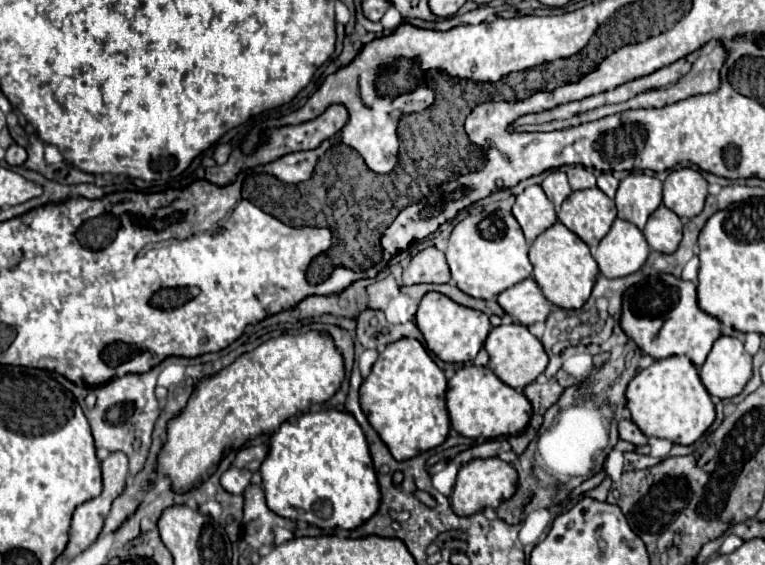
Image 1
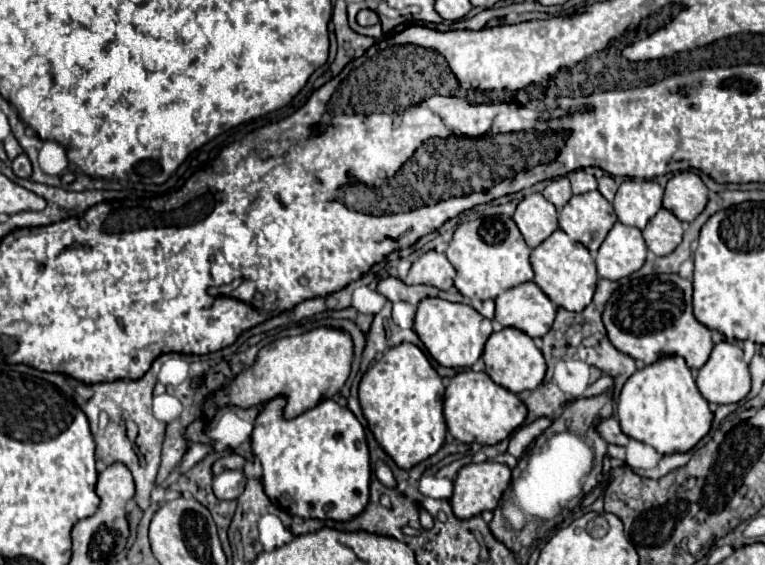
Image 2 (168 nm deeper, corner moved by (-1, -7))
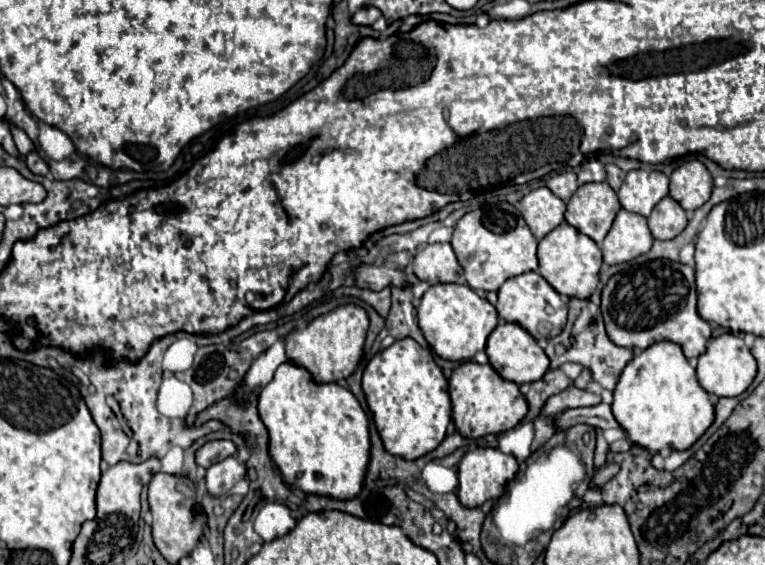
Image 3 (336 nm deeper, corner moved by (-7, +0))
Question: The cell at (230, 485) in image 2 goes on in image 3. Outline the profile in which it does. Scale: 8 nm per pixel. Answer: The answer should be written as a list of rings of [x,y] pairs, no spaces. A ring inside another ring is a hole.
[[[230,456],[206,470],[206,490],[212,496],[224,496],[242,478],[246,478],[246,468],[238,462],[236,456]]]

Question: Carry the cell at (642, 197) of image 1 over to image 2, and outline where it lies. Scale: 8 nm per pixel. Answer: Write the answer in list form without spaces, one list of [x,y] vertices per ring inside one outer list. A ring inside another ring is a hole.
[[[624,181],[614,197],[618,221],[644,229],[662,207],[664,189],[656,181]]]

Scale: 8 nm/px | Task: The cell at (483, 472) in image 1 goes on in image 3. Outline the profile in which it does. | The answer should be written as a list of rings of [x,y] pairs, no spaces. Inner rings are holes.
[[[478,448],[474,452],[464,454],[458,464],[458,500],[466,508],[480,508],[486,500],[496,500],[504,494],[504,486],[518,472],[518,462],[512,454],[504,454],[498,448]]]

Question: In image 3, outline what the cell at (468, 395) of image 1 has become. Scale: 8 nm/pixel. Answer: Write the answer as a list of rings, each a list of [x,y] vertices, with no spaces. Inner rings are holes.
[[[460,364],[448,380],[448,392],[452,398],[452,420],[464,438],[482,438],[486,434],[510,430],[512,426],[520,424],[528,412],[528,402],[522,396],[518,384],[500,378],[500,374],[490,364]]]

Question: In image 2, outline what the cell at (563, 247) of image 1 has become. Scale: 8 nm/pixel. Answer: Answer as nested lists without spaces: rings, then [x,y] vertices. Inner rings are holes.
[[[562,229],[554,231],[546,241],[542,241],[536,249],[532,249],[530,263],[534,269],[534,283],[550,297],[554,305],[574,313],[590,305],[598,281],[594,259],[582,243],[572,241]]]

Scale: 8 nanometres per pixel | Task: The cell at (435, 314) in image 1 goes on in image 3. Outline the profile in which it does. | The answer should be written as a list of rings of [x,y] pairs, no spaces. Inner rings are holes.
[[[436,284],[430,286],[418,306],[418,326],[430,348],[444,360],[472,360],[476,352],[484,350],[488,334],[498,324],[496,308],[480,298],[470,286]]]

